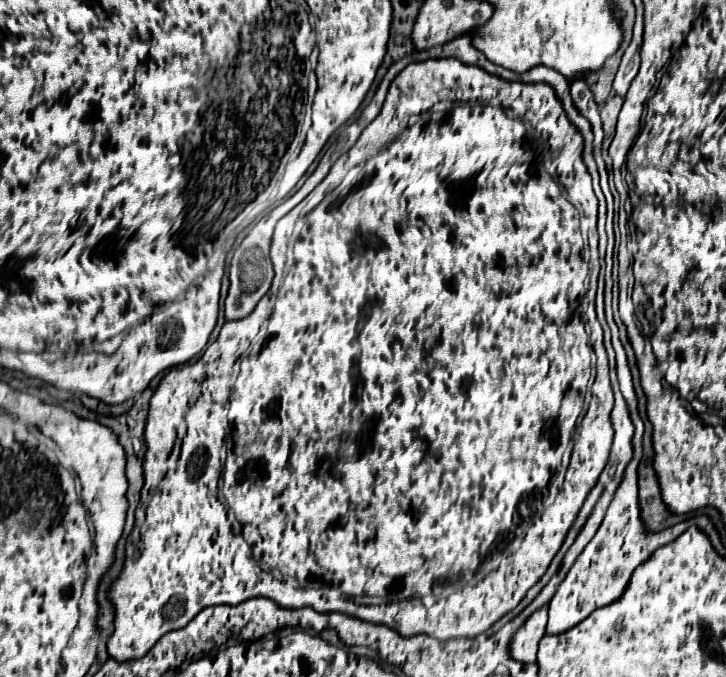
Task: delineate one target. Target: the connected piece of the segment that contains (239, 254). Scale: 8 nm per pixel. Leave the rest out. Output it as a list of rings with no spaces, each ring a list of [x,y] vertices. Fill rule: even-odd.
[[[261,216],[261,220],[257,220],[253,224],[253,228],[249,230],[249,234],[243,238],[243,242],[239,244],[239,248],[233,254],[231,260],[231,286],[229,286],[229,294],[225,298],[225,320],[239,320],[245,318],[253,312],[253,308],[257,306],[257,302],[263,298],[263,294],[269,290],[271,280],[273,280],[273,266],[269,260],[269,244],[271,244],[271,234],[275,228],[275,218],[273,216]]]

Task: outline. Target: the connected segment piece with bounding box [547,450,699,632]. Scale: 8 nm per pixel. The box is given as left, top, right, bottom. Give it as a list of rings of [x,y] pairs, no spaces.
[[[633,450],[633,460],[629,462],[623,482],[617,488],[617,494],[605,514],[605,520],[601,522],[597,534],[593,540],[585,546],[573,568],[569,570],[567,578],[557,588],[553,600],[549,602],[549,622],[547,628],[555,628],[555,632],[565,632],[579,624],[583,618],[587,618],[593,610],[611,604],[621,596],[625,590],[633,570],[651,556],[657,548],[673,542],[677,536],[681,536],[691,524],[699,524],[697,516],[683,520],[681,524],[675,524],[673,528],[665,528],[661,532],[649,532],[645,524],[641,524],[641,508],[637,500],[637,466],[641,462],[643,450]]]

